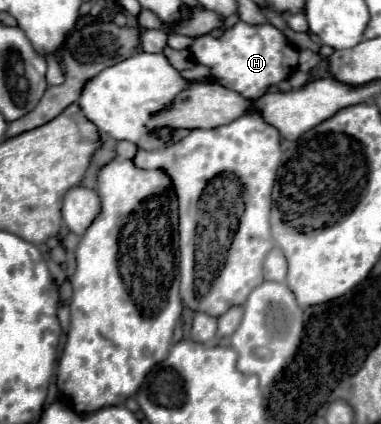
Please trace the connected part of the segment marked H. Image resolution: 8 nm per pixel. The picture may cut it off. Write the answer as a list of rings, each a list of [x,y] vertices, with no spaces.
[[[238,21],[232,29],[228,29],[220,39],[214,37],[196,37],[190,45],[192,59],[210,67],[210,79],[246,95],[250,99],[266,93],[268,87],[278,85],[282,79],[298,67],[298,49],[274,27],[274,25],[246,25]]]

